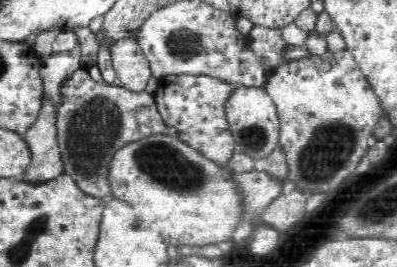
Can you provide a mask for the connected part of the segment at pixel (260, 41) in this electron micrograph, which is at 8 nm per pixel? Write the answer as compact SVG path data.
M254 26L249 34L252 51L257 55L258 62L267 71L266 78L275 73L282 65L287 65L283 52L287 43L283 40L279 29Z

